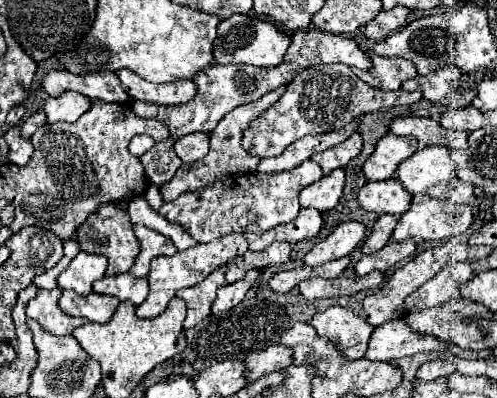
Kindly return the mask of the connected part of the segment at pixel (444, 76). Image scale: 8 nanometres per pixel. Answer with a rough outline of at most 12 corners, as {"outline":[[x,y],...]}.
{"outline":[[443,66],[433,74],[405,80],[401,88],[419,90],[439,102],[459,88],[461,70]]}

